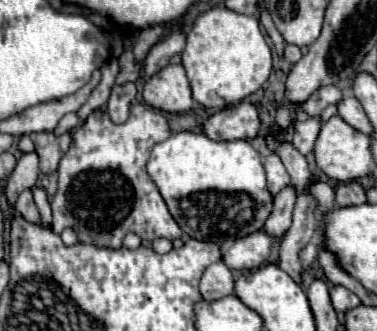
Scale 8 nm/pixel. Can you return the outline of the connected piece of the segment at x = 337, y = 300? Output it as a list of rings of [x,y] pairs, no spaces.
[[[334,285],[330,289],[330,297],[332,297],[332,305],[336,311],[348,311],[348,309],[354,309],[360,305],[360,299],[342,285]]]

